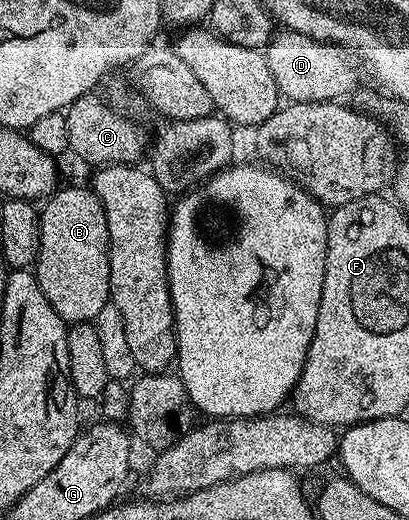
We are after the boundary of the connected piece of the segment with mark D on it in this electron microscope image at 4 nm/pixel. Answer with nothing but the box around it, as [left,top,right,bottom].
[263,31,361,104]

